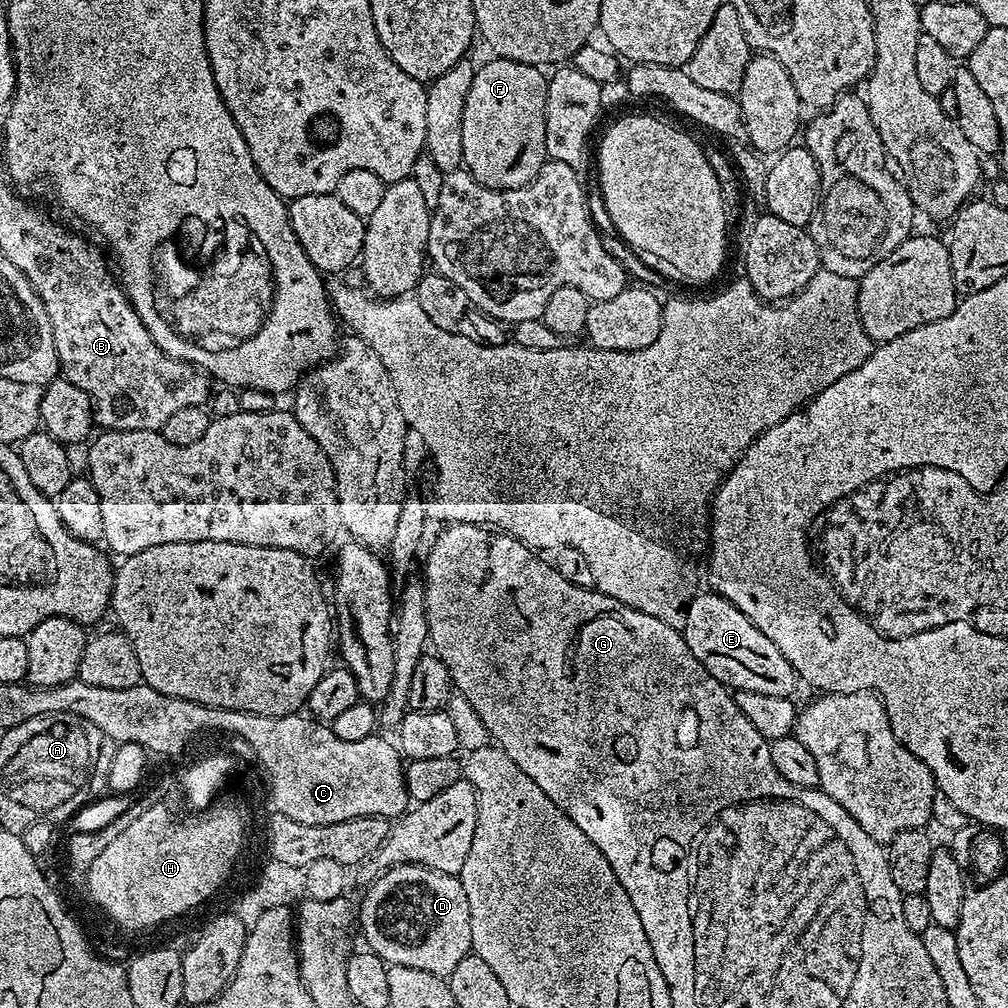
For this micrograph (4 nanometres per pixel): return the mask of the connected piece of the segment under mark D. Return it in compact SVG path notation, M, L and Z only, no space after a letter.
M395 864L380 875L382 876L369 888L368 893L365 894L364 901L358 904L358 932L359 935L360 932L364 935L364 940L368 943L365 944L367 951L378 954L378 958L382 958L384 963L389 966L414 966L414 970L426 970L426 974L448 977L454 970L454 966L458 966L458 962L462 962L462 958L466 958L472 952L470 902L466 899L466 890L462 890L462 882L459 876L434 872L418 864Z

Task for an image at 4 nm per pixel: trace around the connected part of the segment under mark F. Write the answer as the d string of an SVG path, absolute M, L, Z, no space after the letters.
M492 58L489 64L479 65L474 74L474 82L470 82L470 94L466 94L466 110L462 110L462 154L464 155L463 167L476 181L487 188L500 188L504 192L506 190L514 190L526 186L540 173L540 168L545 162L544 151L546 150L546 90L548 89L548 81L545 73L535 64L523 64L522 62L514 62L513 60L501 60Z

